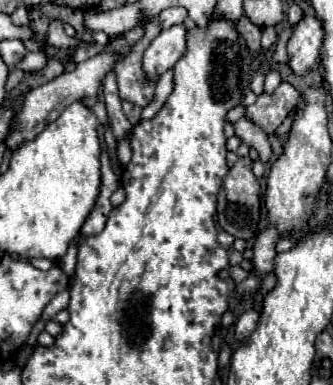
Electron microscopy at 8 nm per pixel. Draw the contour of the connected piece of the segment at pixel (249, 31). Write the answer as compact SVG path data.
M243 16L237 26L239 26L239 32L241 32L243 40L247 42L249 50L251 50L251 52L257 52L257 50L261 48L261 28L257 28L255 24L251 24L251 22L247 20L247 16Z

